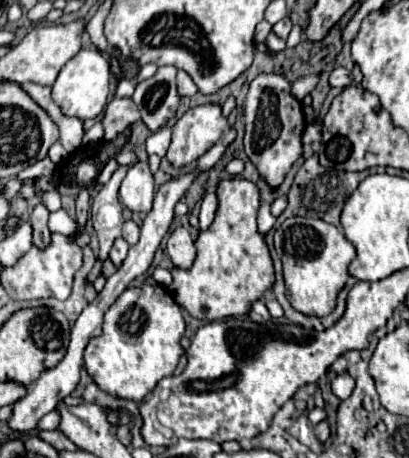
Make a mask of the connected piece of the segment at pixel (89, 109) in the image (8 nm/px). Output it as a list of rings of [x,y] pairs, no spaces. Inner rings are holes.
[[[80,50],[58,74],[54,86],[52,86],[52,100],[60,106],[60,110],[66,116],[76,116],[80,120],[92,120],[98,118],[106,104],[108,104],[108,82],[110,80],[110,66],[106,58],[98,50]]]

